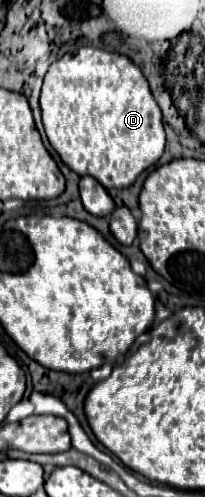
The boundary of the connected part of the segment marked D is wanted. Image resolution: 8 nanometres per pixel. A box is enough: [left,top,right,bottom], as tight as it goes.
[40,46,166,190]

